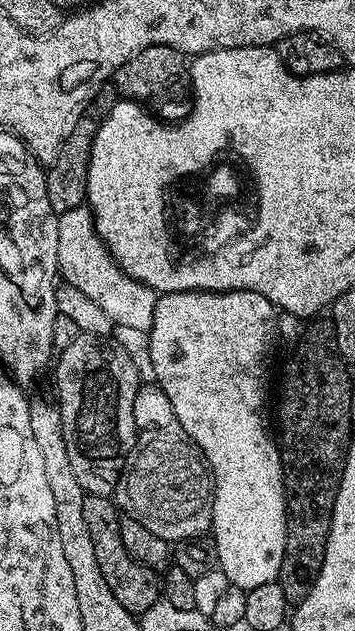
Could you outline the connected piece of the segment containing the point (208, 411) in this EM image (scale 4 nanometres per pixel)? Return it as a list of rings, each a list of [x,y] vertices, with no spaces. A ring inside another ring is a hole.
[[[186,290],[185,292],[158,295],[153,324],[149,331],[153,372],[155,373],[154,381],[165,392],[165,396],[169,396],[169,404],[173,404],[173,412],[177,416],[177,420],[181,420],[181,428],[185,428],[187,435],[203,451],[213,475],[215,503],[211,517],[211,530],[213,535],[215,534],[213,554],[217,559],[218,569],[223,570],[230,585],[245,591],[278,579],[287,543],[287,499],[283,488],[283,460],[276,439],[273,437],[272,427],[271,430],[267,427],[267,369],[270,368],[271,357],[275,354],[276,317],[276,306],[261,292],[253,292],[252,290]]]

